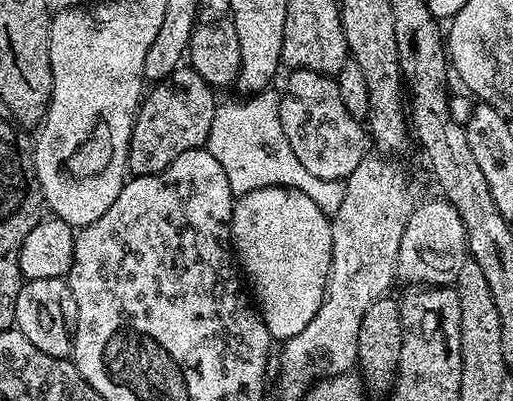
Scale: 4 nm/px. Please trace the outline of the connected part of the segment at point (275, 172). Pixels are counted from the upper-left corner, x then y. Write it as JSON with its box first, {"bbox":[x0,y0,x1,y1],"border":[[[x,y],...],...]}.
{"bbox":[205,87,310,195],"border":[[[275,87],[252,94],[243,103],[218,104],[205,147],[226,172],[235,195],[261,190],[263,185],[296,189],[299,181],[292,177],[292,173],[298,173],[301,179],[310,178],[310,171],[299,163],[283,132],[280,106],[281,92]]]}

